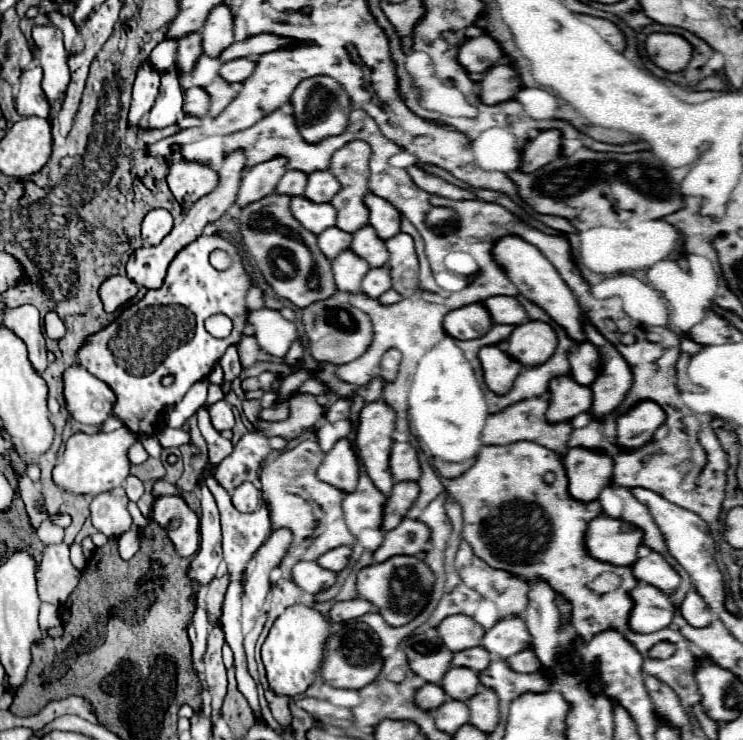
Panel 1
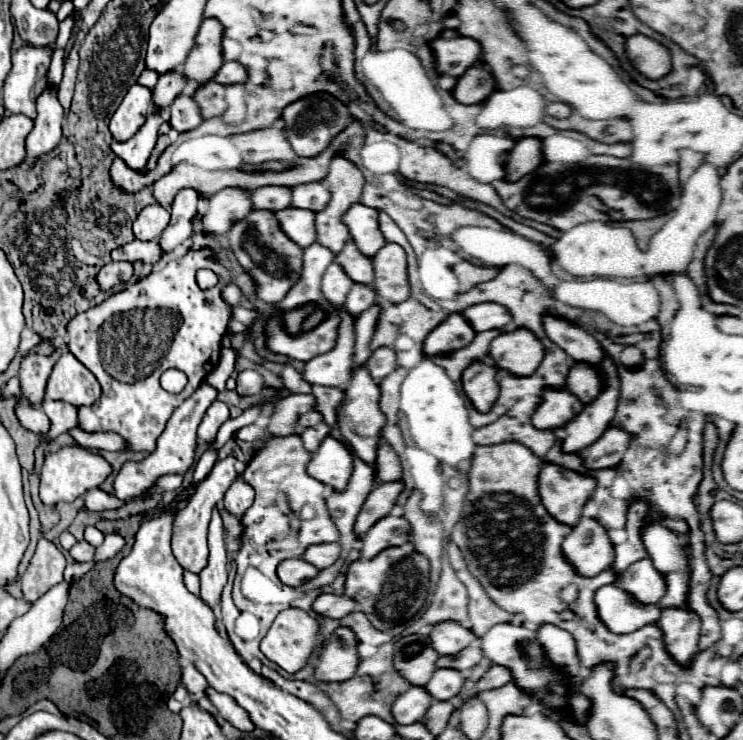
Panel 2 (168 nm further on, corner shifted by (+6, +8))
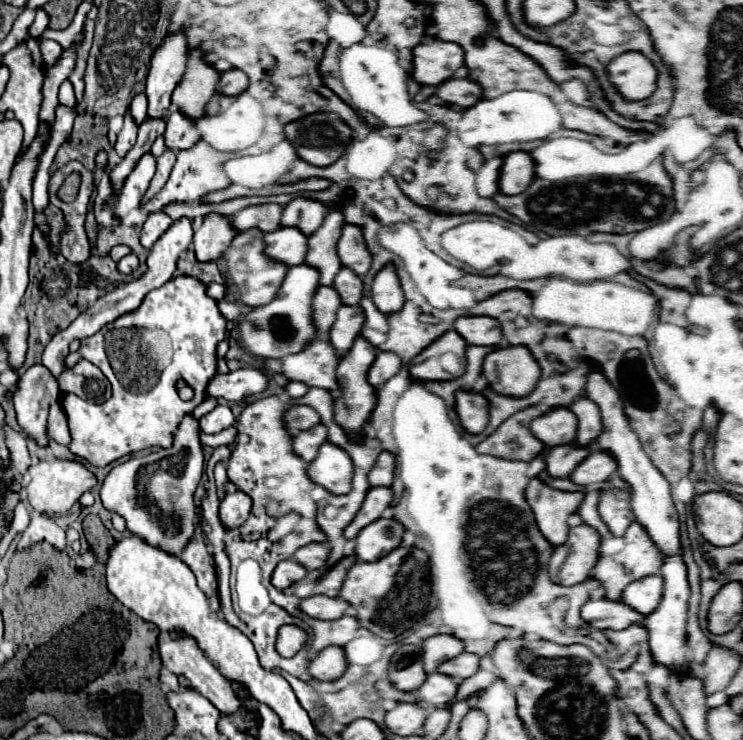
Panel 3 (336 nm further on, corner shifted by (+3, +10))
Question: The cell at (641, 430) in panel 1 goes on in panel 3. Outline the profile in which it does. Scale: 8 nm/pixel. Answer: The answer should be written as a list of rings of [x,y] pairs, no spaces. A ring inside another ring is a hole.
[[[595,450],[585,458],[585,462],[581,462],[573,470],[571,480],[581,486],[591,486],[611,478],[615,472],[617,472],[617,462],[613,462],[609,454],[601,454],[601,450]]]

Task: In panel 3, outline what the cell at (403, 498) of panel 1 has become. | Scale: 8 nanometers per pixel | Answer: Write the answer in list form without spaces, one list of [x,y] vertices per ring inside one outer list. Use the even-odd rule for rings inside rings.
[[[387,486],[371,488],[367,492],[367,498],[365,498],[361,510],[353,518],[353,522],[345,528],[345,538],[349,538],[349,540],[355,538],[367,524],[371,524],[377,518],[381,518],[383,510],[391,504],[391,500],[393,500],[393,490],[391,488],[387,488]]]

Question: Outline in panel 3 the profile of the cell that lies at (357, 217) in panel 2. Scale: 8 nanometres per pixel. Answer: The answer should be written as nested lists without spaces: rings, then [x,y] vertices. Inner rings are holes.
[[[345,224],[337,244],[337,254],[343,266],[349,266],[355,274],[363,276],[371,268],[371,252],[365,244],[363,230],[357,224]]]

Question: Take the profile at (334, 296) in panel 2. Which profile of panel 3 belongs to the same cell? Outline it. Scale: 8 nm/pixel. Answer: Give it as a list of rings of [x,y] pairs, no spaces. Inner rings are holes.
[[[333,286],[317,288],[317,294],[313,298],[313,320],[315,320],[317,332],[331,330],[339,306],[341,306],[341,298],[337,298],[337,290],[333,290]]]

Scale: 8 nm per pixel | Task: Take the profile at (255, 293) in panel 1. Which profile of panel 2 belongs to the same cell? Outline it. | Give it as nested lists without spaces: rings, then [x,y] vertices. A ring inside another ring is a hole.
[[[228,284],[224,290],[222,290],[222,298],[224,302],[228,302],[230,306],[236,306],[240,300],[242,300],[242,292],[236,284]]]

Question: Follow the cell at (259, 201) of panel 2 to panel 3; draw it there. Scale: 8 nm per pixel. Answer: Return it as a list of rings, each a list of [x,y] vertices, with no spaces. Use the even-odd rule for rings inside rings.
[[[257,204],[257,206],[249,206],[239,210],[231,224],[239,230],[245,232],[253,226],[261,228],[263,232],[271,232],[275,228],[279,228],[279,220],[281,220],[281,206],[279,204]]]

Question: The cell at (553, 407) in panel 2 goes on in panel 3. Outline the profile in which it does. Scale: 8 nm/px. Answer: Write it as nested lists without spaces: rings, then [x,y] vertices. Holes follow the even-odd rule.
[[[553,408],[531,422],[531,432],[545,446],[569,444],[577,438],[577,418],[573,418],[569,408]]]

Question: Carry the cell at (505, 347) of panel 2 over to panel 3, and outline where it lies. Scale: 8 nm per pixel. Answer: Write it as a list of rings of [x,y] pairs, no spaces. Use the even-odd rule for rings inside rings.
[[[507,346],[485,356],[483,374],[489,378],[495,392],[505,396],[525,396],[541,378],[541,366],[525,346]]]

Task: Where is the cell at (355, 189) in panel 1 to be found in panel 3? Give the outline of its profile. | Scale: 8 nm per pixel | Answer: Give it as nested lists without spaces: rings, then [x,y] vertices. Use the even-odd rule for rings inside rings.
[[[345,188],[343,200],[337,202],[333,208],[329,208],[323,224],[309,236],[309,252],[305,262],[319,268],[321,284],[325,286],[333,284],[333,278],[341,268],[341,262],[337,262],[337,254],[333,254],[333,246],[337,246],[337,238],[341,236],[341,228],[345,224],[343,206],[351,200],[353,200],[353,190]]]

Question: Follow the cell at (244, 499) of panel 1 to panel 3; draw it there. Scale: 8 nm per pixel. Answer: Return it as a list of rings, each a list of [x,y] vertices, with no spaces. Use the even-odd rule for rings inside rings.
[[[241,490],[229,492],[219,504],[221,522],[225,522],[227,528],[241,526],[251,514],[251,504],[253,504],[253,500],[249,498],[249,494],[245,494]]]

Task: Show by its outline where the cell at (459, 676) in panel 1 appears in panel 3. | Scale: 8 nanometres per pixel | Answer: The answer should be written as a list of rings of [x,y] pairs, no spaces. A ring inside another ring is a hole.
[[[433,672],[427,676],[425,684],[417,690],[417,694],[421,702],[435,706],[449,706],[457,696],[457,688],[459,682],[455,678],[449,678],[447,674],[441,672]]]

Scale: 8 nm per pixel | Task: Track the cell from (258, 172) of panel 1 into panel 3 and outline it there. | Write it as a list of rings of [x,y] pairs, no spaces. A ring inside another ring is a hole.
[[[207,214],[195,228],[193,250],[199,260],[217,260],[229,248],[231,240],[237,236],[231,218],[223,214]]]

